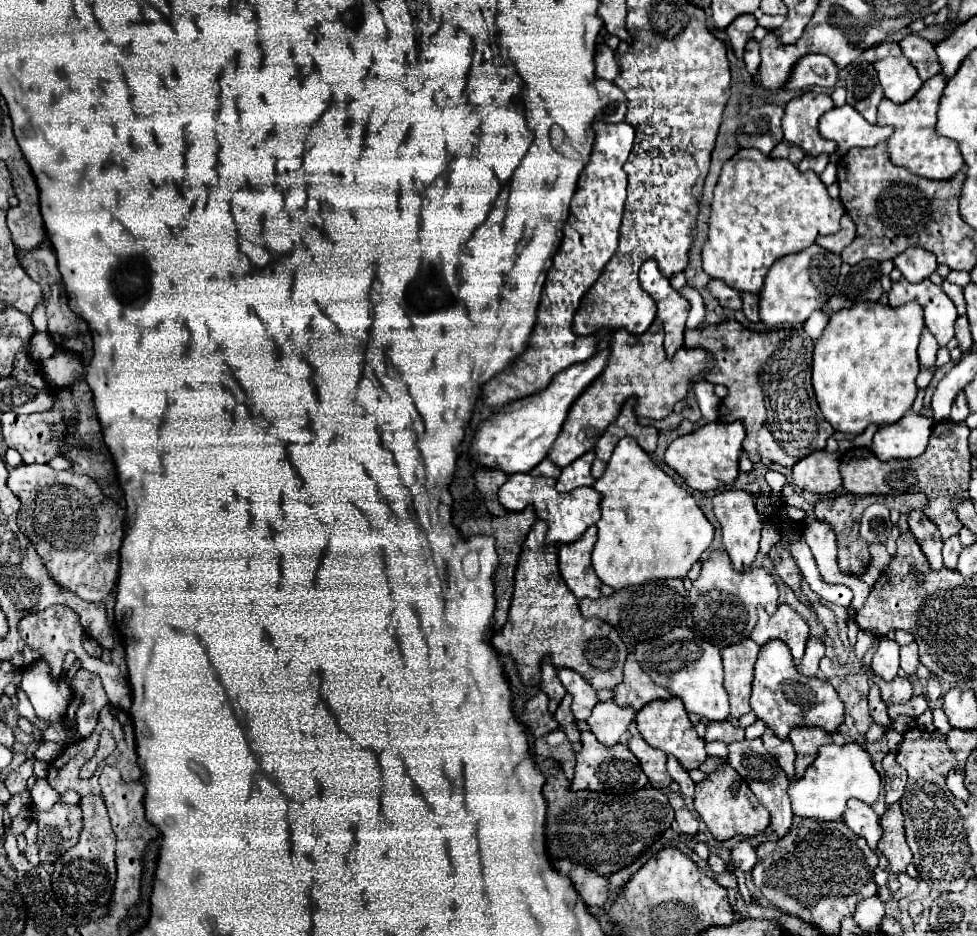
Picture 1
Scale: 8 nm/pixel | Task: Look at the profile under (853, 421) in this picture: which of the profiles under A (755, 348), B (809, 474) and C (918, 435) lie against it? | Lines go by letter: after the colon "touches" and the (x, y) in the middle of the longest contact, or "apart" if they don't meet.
A: touches (814, 393)
B: apart
C: touches (895, 421)

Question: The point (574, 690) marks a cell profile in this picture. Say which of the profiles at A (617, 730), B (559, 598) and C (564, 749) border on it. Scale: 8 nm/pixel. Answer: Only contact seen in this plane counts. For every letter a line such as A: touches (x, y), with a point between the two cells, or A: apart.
A: touches (591, 711)
B: touches (579, 675)
C: apart

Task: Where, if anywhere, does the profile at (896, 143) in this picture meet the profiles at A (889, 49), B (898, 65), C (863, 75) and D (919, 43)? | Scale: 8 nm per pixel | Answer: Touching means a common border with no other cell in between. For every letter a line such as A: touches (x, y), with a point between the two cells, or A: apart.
A: apart
B: touches (904, 101)
C: touches (876, 110)
D: touches (931, 77)

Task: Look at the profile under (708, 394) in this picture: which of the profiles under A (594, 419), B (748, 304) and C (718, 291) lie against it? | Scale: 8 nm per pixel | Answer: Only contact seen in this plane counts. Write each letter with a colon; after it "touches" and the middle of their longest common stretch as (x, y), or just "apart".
A: touches (691, 384)
B: apart
C: apart

